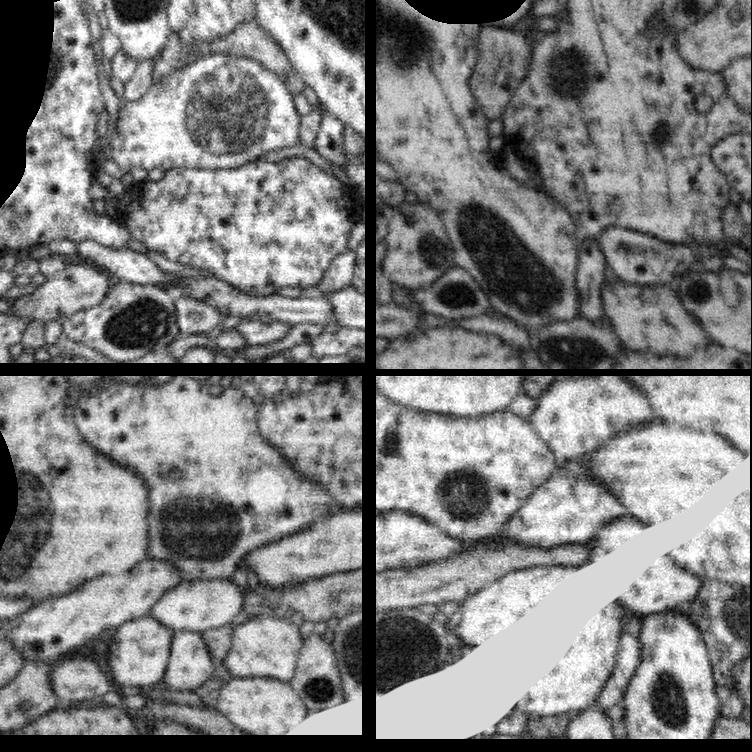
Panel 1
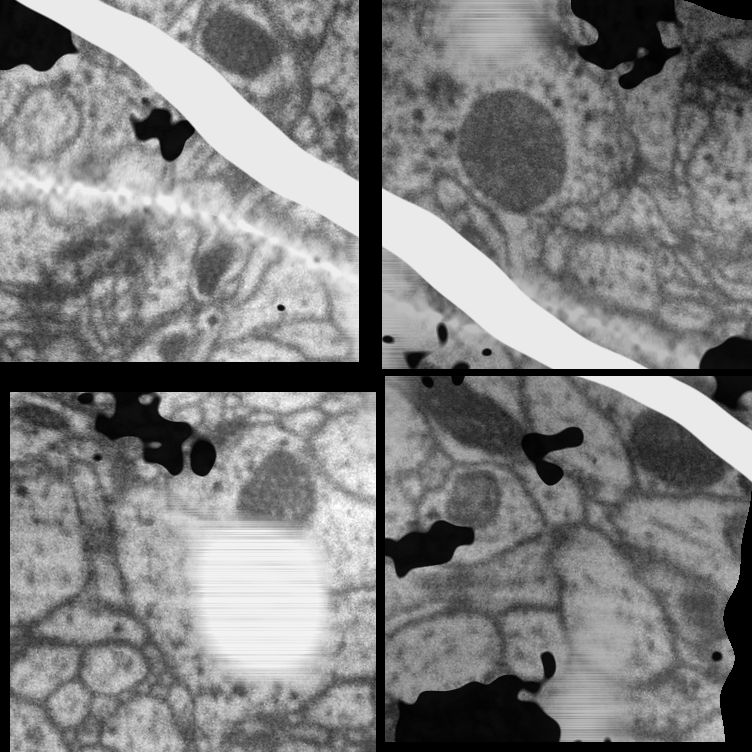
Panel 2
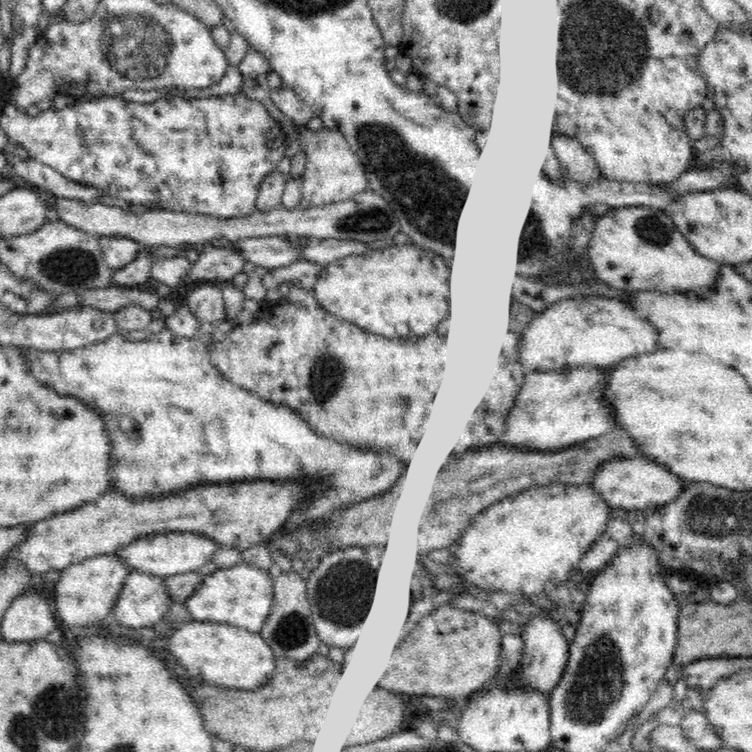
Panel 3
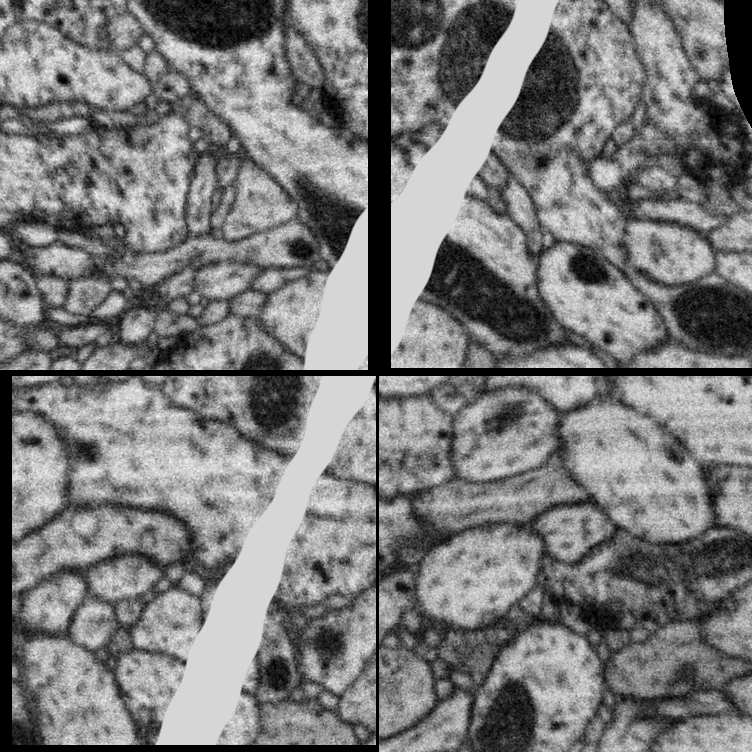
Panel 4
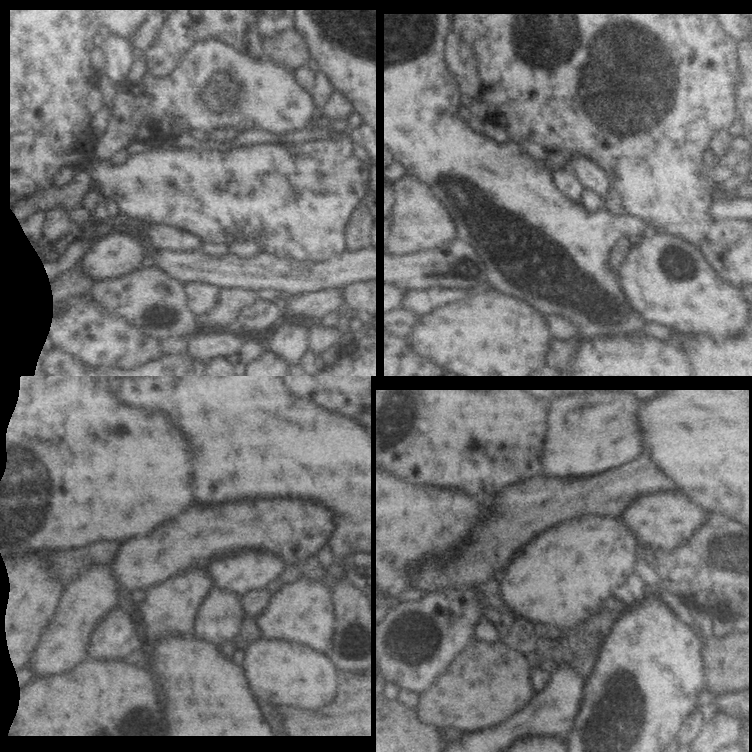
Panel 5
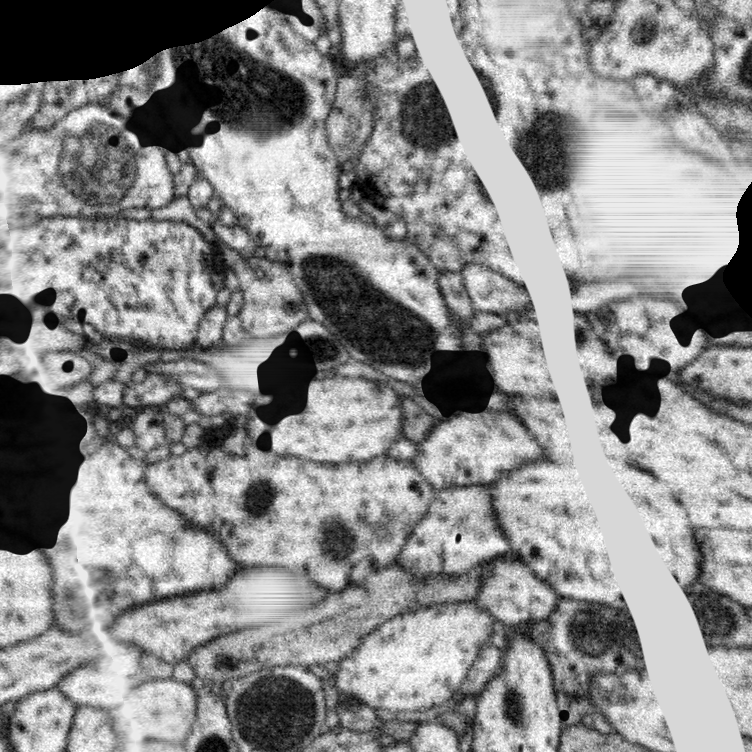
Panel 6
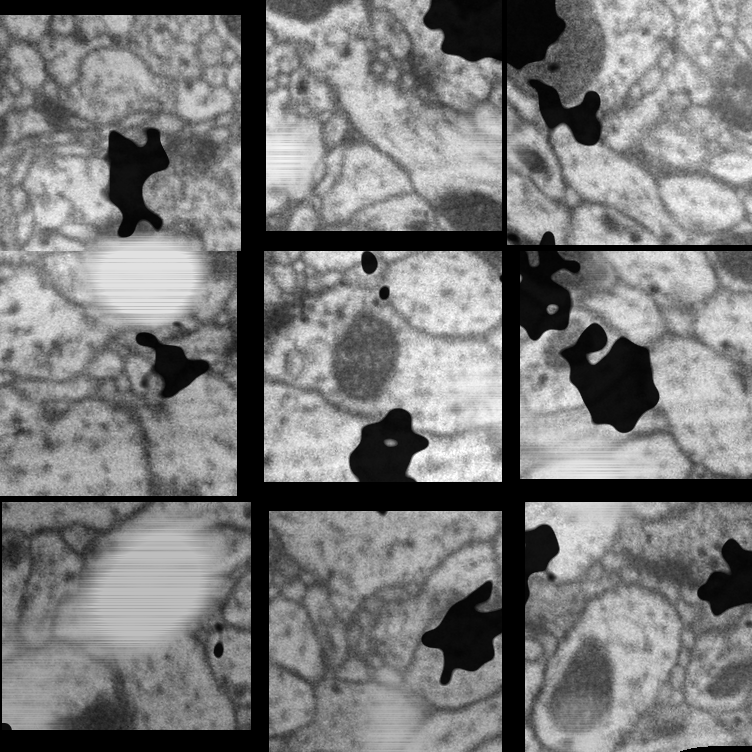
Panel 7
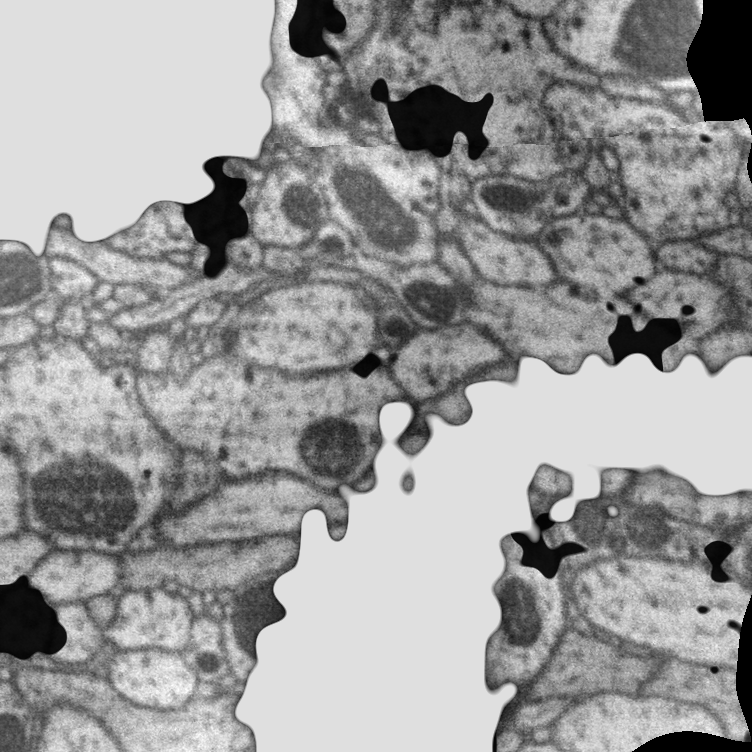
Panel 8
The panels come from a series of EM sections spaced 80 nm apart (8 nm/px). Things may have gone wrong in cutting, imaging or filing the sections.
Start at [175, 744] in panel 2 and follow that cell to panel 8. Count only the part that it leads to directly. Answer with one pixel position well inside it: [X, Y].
[153, 619]

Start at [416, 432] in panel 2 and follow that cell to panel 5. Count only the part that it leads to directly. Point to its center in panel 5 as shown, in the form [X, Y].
[492, 341]

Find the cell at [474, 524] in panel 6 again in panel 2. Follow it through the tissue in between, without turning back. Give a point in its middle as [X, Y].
[482, 509]

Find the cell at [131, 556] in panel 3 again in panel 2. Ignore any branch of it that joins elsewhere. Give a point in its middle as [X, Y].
[108, 669]

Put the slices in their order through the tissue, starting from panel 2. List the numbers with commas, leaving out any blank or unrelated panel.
2, 7, 4, 5, 3, 6, 1, 8

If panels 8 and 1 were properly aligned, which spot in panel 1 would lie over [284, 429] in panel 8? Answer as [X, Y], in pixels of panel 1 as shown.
[414, 476]

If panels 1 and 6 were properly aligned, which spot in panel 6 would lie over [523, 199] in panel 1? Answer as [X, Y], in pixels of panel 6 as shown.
[380, 253]

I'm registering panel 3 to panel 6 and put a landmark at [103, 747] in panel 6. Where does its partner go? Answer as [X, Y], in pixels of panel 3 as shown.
[153, 621]

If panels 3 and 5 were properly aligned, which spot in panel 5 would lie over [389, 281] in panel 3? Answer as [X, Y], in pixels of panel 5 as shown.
[476, 334]

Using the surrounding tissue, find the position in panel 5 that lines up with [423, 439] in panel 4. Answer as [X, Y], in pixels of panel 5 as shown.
[521, 425]

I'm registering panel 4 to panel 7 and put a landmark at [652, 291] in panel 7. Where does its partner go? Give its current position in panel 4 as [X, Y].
[609, 349]

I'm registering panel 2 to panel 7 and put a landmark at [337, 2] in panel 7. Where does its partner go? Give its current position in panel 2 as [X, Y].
[284, 75]

